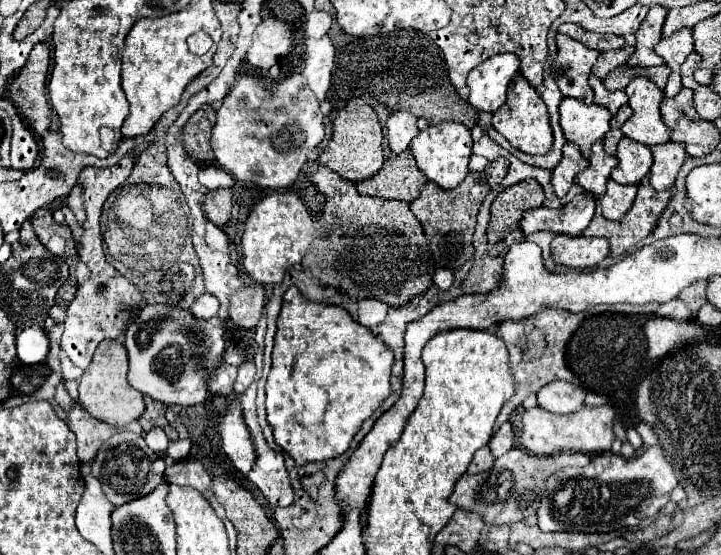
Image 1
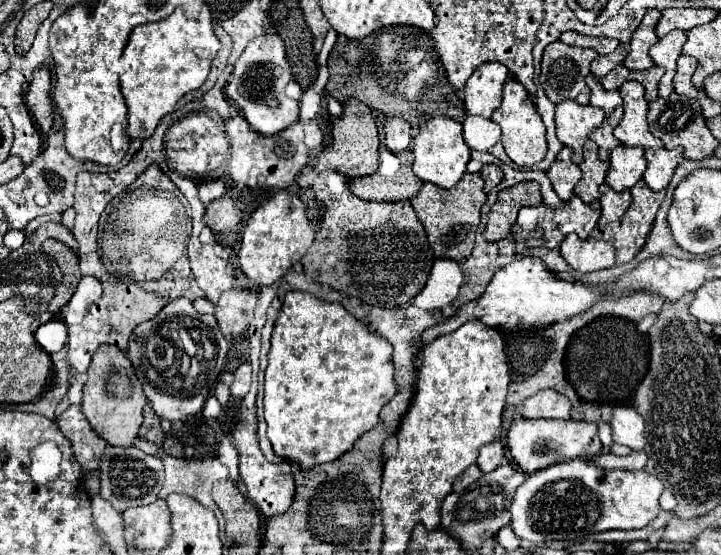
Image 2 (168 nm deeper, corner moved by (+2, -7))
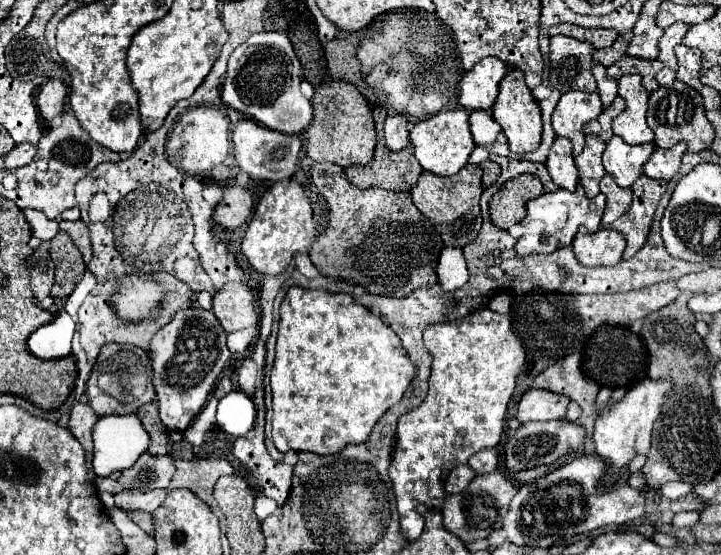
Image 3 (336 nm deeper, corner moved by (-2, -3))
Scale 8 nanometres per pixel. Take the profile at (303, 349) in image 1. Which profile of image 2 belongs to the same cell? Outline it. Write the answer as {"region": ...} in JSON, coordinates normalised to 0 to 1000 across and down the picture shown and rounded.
{"region":[[[398,526],[379,591],[373,656],[368,667],[365,728],[370,789],[381,818],[409,829],[417,843],[434,843],[467,829],[484,814],[492,793],[523,764],[526,739],[551,706],[542,634],[542,620],[534,609],[512,598],[506,584],[476,555],[476,548],[448,544],[426,526]]]}

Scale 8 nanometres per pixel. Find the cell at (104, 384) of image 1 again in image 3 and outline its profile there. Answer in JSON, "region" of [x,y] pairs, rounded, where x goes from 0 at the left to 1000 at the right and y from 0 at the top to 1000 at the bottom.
{"region":[[[146,620],[121,685],[123,732],[137,750],[190,742],[193,732],[215,717],[215,699],[212,699],[204,663],[209,663],[209,645],[196,627],[182,623],[182,620]]]}

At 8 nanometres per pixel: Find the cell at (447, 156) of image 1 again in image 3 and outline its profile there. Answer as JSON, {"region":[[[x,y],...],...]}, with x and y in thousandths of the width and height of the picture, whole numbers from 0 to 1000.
{"region":[[[648,198],[609,202],[581,223],[576,223],[567,252],[573,259],[573,277],[576,277],[578,292],[587,299],[587,306],[606,314],[606,317],[634,314],[648,295],[648,285],[659,267],[659,256],[656,256],[653,234],[650,234],[650,202]]]}

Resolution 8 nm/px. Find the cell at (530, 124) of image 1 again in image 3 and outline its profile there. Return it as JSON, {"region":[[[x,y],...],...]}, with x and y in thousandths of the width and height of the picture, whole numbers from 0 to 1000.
{"region":[[[712,123],[700,133],[700,144],[695,144],[692,173],[684,187],[684,213],[692,220],[698,241],[703,245],[709,274],[717,274],[717,277],[739,274],[750,259],[750,231],[753,231],[750,227],[750,198],[748,198],[745,184],[739,180],[736,162],[731,159],[731,151],[725,144],[723,126]]]}

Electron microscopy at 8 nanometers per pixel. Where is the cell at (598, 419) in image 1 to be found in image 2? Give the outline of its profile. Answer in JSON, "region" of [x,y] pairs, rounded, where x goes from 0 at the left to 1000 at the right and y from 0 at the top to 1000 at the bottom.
{"region":[[[723,753],[712,760],[703,778],[703,800],[714,836],[725,850],[742,850],[764,836],[775,836],[792,825],[822,825],[834,814],[834,793],[828,782],[828,764],[814,757],[731,757]]]}

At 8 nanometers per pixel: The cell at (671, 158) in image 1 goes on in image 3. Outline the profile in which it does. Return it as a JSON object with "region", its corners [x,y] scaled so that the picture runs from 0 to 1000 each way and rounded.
{"region":[[[939,256],[928,270],[908,267],[903,285],[892,299],[892,314],[900,321],[914,321],[914,324],[928,324],[933,314],[939,314],[945,281],[950,274],[950,256]]]}

